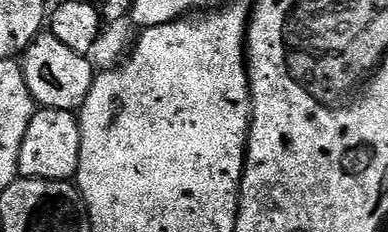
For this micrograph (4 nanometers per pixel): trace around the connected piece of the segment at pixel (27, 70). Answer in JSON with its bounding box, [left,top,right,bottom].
[21,33,97,112]

